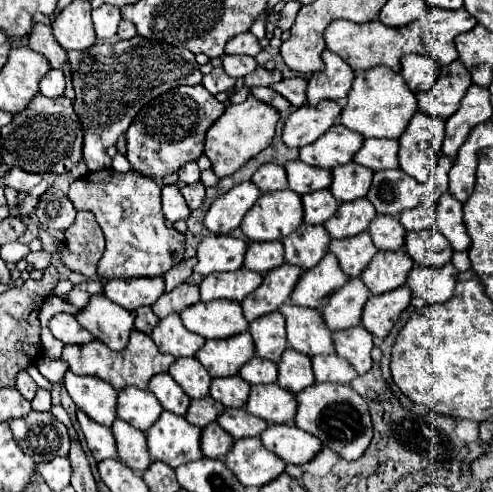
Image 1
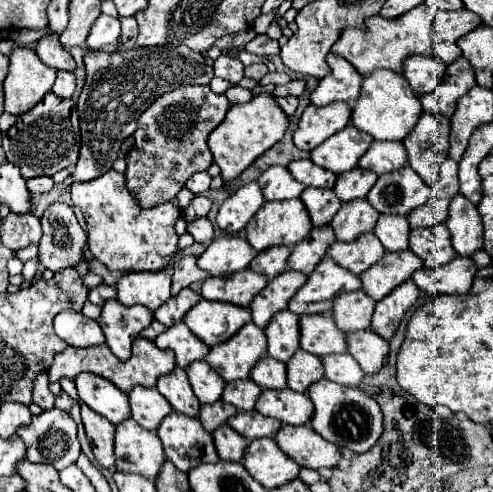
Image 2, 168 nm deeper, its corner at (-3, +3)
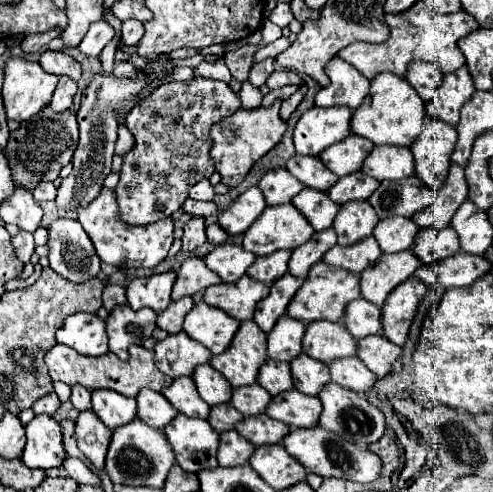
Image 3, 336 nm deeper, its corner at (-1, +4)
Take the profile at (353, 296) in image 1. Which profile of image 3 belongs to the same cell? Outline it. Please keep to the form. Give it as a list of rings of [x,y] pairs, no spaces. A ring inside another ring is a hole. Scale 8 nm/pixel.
[[[357,298],[349,302],[343,324],[349,330],[349,334],[353,334],[353,338],[365,338],[383,332],[379,306],[373,306],[365,298]]]

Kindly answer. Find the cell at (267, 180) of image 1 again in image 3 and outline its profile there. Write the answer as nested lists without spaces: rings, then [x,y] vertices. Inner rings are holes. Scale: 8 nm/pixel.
[[[285,168],[281,170],[271,170],[259,180],[259,188],[267,200],[269,206],[277,204],[287,204],[293,200],[293,196],[305,188],[299,180],[295,180]]]

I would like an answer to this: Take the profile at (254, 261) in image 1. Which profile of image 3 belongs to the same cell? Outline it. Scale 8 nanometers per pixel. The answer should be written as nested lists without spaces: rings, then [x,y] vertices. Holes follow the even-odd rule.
[[[277,250],[277,254],[259,256],[247,270],[247,274],[255,280],[261,280],[265,284],[273,284],[277,278],[281,278],[287,272],[287,262],[291,258],[289,250]]]

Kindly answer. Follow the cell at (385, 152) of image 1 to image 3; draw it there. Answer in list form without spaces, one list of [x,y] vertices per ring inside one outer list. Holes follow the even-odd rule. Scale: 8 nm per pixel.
[[[375,146],[365,158],[363,168],[365,174],[375,180],[401,180],[415,172],[413,154],[405,146]]]

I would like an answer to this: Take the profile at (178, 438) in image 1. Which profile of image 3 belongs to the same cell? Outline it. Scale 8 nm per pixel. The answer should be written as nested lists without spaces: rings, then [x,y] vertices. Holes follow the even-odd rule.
[[[177,414],[167,426],[165,436],[175,452],[177,464],[187,472],[201,472],[205,468],[217,468],[219,434],[207,420],[189,418]]]

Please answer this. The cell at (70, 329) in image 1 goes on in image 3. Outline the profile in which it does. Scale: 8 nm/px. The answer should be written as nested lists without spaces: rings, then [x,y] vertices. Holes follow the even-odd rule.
[[[77,312],[65,318],[63,326],[57,330],[57,342],[85,356],[101,356],[109,352],[105,322],[97,314]]]

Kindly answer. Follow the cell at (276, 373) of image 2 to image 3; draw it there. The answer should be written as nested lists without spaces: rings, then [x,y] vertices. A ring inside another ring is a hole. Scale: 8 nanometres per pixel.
[[[271,358],[261,366],[257,382],[269,392],[269,394],[279,394],[285,392],[289,388],[293,388],[293,380],[291,380],[291,370],[289,364],[285,362],[273,362]]]

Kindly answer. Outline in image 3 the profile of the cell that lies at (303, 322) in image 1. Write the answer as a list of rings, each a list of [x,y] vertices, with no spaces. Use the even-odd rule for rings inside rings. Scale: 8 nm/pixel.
[[[317,320],[307,324],[303,336],[303,352],[329,364],[335,358],[355,356],[357,340],[347,332],[341,322],[325,322]]]

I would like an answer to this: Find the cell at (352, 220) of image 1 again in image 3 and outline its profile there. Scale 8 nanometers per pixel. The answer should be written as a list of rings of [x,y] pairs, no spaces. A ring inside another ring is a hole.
[[[347,202],[345,206],[341,206],[333,222],[333,228],[337,232],[337,244],[349,246],[363,240],[373,232],[377,222],[379,218],[369,202]]]

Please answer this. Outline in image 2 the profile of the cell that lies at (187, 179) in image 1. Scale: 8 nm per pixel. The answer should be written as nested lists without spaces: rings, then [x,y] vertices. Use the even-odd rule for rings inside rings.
[[[199,173],[199,175],[193,175],[189,181],[187,181],[187,189],[193,193],[193,195],[203,195],[207,189],[209,189],[209,183],[211,183],[211,177],[209,173]]]

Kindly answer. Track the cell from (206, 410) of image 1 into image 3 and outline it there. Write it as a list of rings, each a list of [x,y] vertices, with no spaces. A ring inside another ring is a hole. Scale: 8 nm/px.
[[[221,404],[221,406],[213,406],[211,412],[209,412],[209,424],[213,426],[213,430],[217,430],[219,434],[221,432],[227,432],[235,426],[235,422],[239,422],[243,418],[241,412],[237,412],[233,406],[229,404]]]

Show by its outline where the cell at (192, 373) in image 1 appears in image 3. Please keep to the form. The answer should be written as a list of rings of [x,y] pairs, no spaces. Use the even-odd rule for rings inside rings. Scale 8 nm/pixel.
[[[211,364],[205,366],[197,366],[197,370],[193,372],[193,382],[197,386],[199,396],[209,404],[223,404],[229,402],[231,398],[231,384],[225,380],[225,376],[221,372],[217,372]]]

